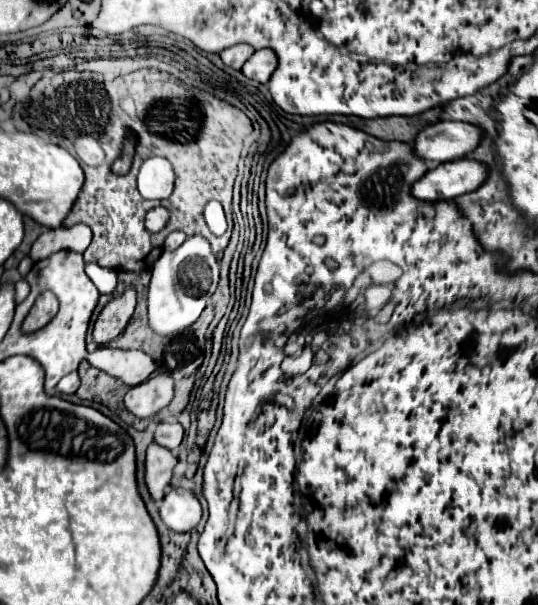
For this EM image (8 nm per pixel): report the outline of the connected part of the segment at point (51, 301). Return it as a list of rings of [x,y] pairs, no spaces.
[[[48,290],[42,292],[40,298],[36,298],[30,314],[26,316],[26,320],[22,324],[22,330],[24,332],[40,330],[42,326],[46,326],[56,316],[56,310],[58,310],[58,298]]]

